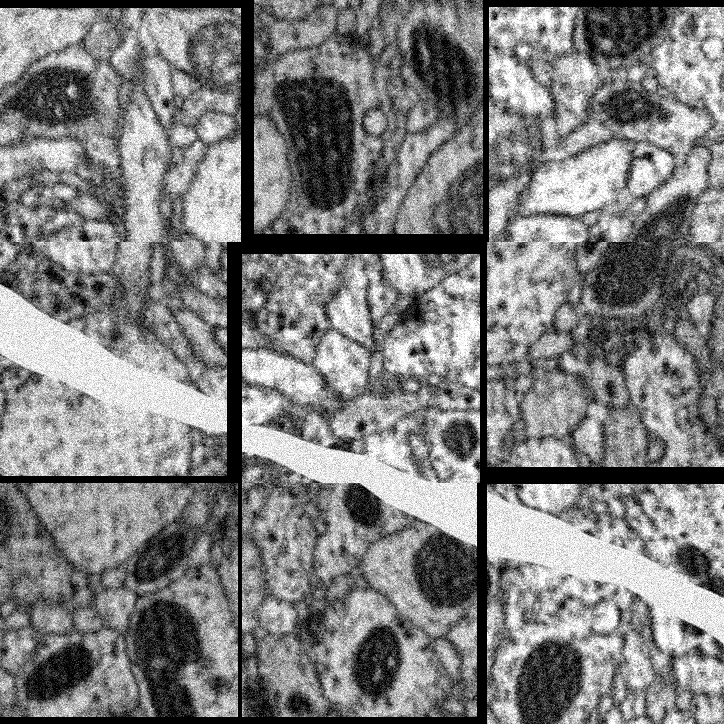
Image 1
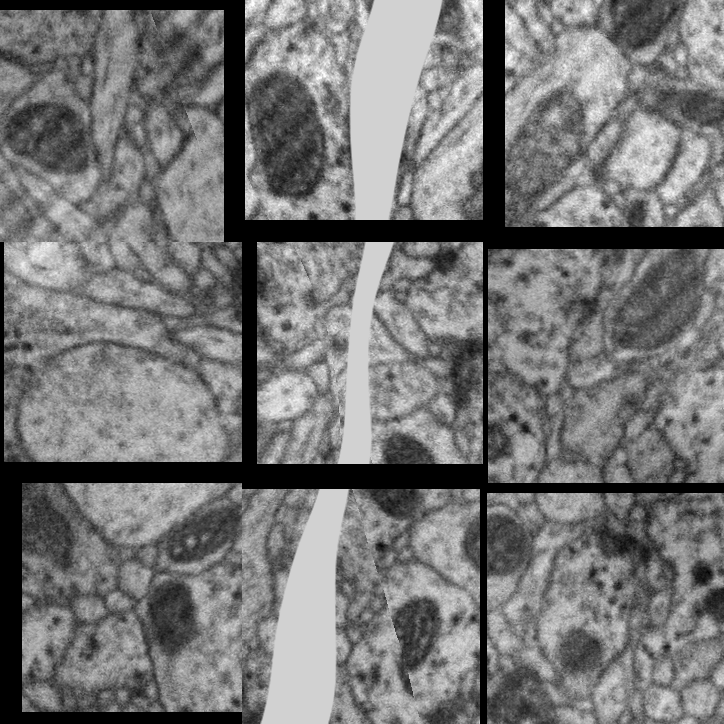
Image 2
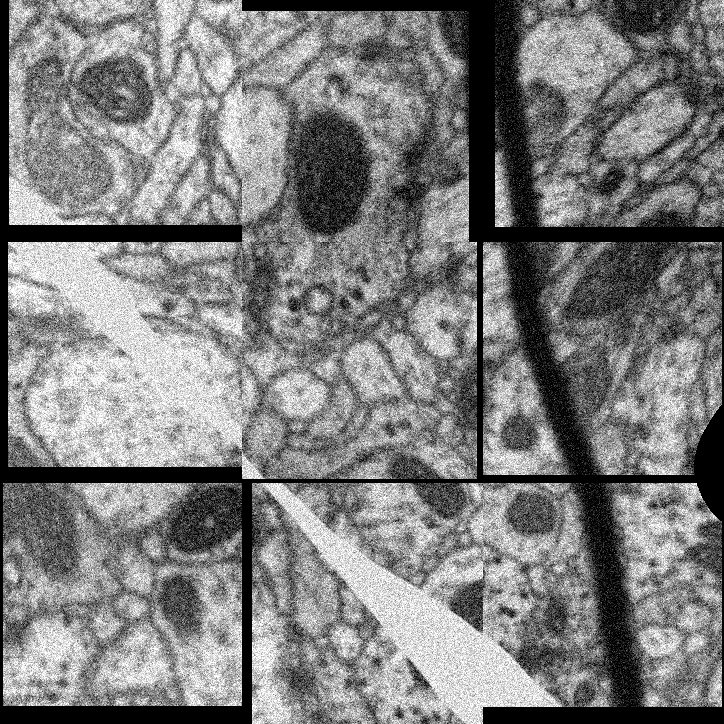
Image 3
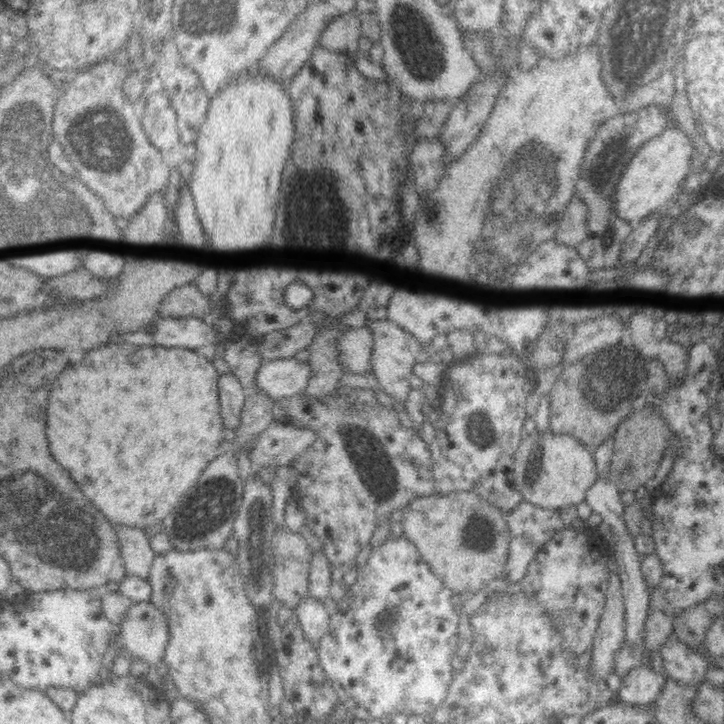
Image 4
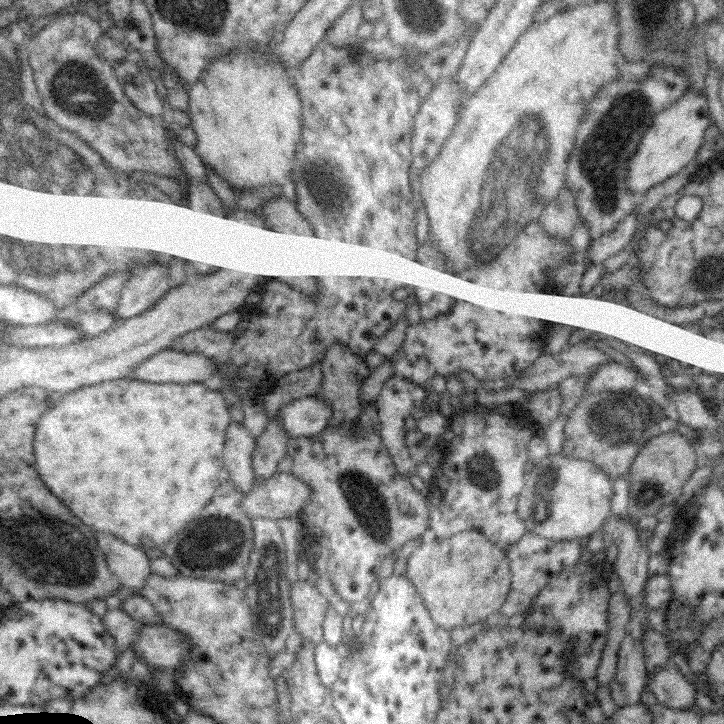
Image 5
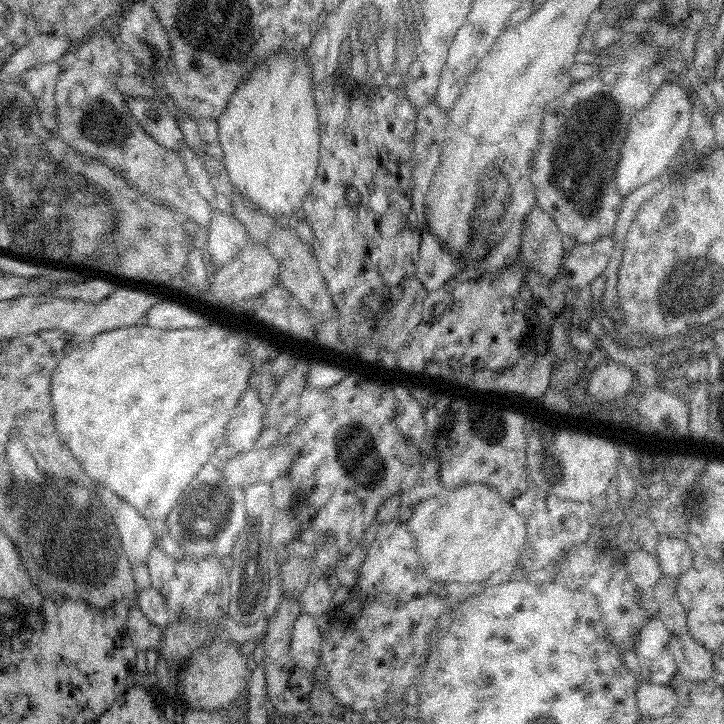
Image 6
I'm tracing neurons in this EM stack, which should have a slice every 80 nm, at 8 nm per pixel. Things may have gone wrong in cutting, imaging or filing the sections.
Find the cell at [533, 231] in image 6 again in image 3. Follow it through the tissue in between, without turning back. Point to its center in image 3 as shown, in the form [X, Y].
[579, 144]

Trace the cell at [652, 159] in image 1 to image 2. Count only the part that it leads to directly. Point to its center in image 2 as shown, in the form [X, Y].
[695, 151]

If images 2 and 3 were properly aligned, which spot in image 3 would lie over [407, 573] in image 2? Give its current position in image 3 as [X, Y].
[463, 561]

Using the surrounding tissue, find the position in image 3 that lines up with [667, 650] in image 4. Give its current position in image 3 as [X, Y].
[638, 622]

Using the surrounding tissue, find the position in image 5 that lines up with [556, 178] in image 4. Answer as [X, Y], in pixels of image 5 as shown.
[555, 146]

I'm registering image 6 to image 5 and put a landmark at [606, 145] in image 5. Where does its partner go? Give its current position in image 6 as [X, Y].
[578, 154]

